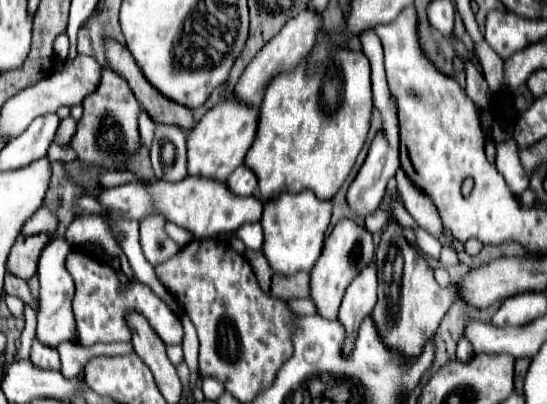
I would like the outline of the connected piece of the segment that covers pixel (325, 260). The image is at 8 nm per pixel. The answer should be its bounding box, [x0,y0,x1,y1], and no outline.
[310,218,374,320]

